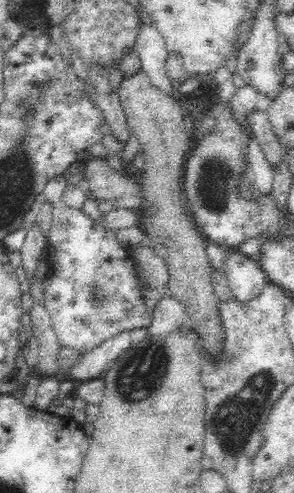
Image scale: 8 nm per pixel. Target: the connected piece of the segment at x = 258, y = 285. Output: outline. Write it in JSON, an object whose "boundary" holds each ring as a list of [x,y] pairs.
{"boundary":[[[230,249],[224,259],[225,275],[234,299],[245,303],[258,296],[268,283],[259,261],[235,249]]]}

